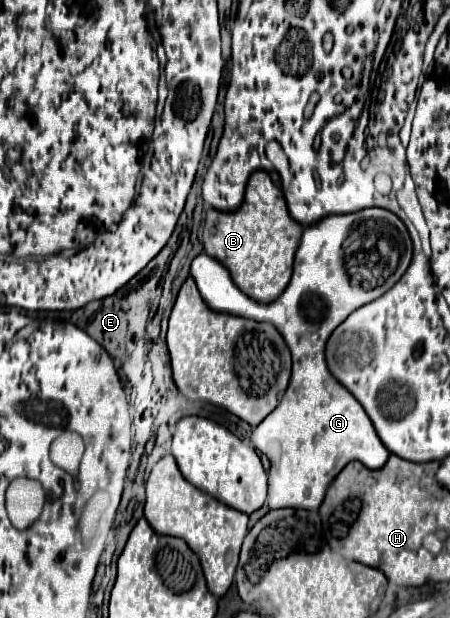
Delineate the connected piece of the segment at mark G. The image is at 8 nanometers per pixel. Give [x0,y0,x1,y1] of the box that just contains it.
[190,208,412,510]

